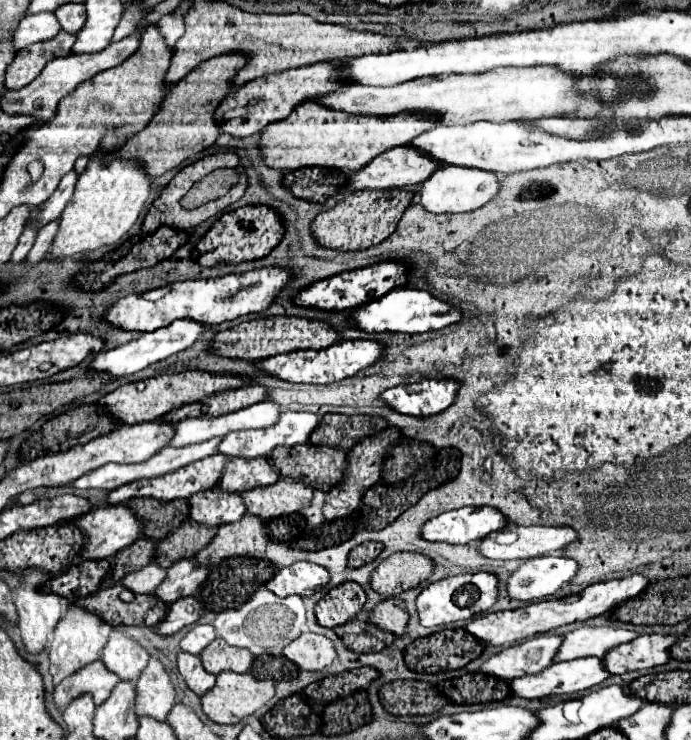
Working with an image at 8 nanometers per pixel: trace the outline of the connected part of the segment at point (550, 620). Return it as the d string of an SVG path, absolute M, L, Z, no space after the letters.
M633 574L633 576L611 580L611 582L597 582L577 594L571 594L571 596L565 596L559 600L543 600L543 602L535 602L535 604L517 608L517 610L485 614L485 616L469 622L465 626L465 630L491 646L509 646L509 644L515 644L517 640L525 640L525 638L567 626L571 622L581 622L581 620L589 620L589 618L595 618L601 614L609 614L615 606L625 604L629 598L637 598L637 594L645 592L645 588L649 584L651 584L651 580L645 578L643 574Z

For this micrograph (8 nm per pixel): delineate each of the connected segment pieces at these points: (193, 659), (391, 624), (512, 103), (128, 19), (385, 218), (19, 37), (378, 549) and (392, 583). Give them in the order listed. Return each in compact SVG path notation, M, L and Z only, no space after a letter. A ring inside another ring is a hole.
M179 652L177 654L177 668L181 672L181 676L185 678L187 686L203 696L205 692L209 692L213 686L215 686L215 680L217 676L215 674L209 674L205 668L203 668L203 662L199 656L195 654L187 654L187 652Z
M387 598L379 606L375 606L369 620L373 624L381 626L383 630L389 630L389 632L401 636L401 634L405 634L407 622L409 622L407 604L401 598Z
M529 66L529 68L495 68L483 74L439 74L439 76L423 76L401 86L387 86L387 88L373 88L373 86L349 86L341 88L327 96L309 98L323 106L343 110L349 114L373 114L373 116L393 116L401 112L431 112L437 114L441 124L455 126L455 124L473 124L479 120L487 122L507 122L507 120L541 120L553 118L557 114L565 114L565 118L589 118L589 114L597 114L597 106L593 106L593 98L577 98L573 94L573 78L553 70L551 66Z
M133 6L133 8L131 8L127 14L123 14L121 24L115 28L113 40L123 40L125 36L133 34L133 30L135 30L135 26L141 22L141 18L143 18L143 8Z
M405 188L397 190L357 190L343 200L339 200L333 208L321 212L313 220L313 234L315 238L329 248L339 248L339 250L359 250L367 248L373 244L379 244L385 240L393 228L397 226L399 218L403 216L405 208L413 202L413 192ZM371 224L381 230L371 230Z
M41 12L37 16L29 16L19 22L17 30L11 36L11 44L15 50L21 50L29 44L53 38L59 30L61 30L61 26L59 26L57 18L53 16L53 12Z
M379 542L359 544L357 548L353 548L353 550L349 552L349 566L359 568L359 566L363 566L363 564L375 560L381 552L383 552L383 544L379 544Z
M397 552L385 558L373 572L371 586L381 596L397 596L423 584L433 574L433 560L417 552Z

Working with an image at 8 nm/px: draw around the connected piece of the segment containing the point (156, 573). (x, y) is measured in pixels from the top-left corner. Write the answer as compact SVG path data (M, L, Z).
M149 564L141 570L135 570L127 576L123 576L123 586L129 588L135 594L153 594L157 590L157 586L165 580L167 570L161 568L159 564Z

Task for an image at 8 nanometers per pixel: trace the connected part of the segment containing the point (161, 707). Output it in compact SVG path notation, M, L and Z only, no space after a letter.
M149 658L147 668L141 672L137 680L137 716L153 716L157 720L165 720L169 710L175 704L175 686L165 670L165 666Z

